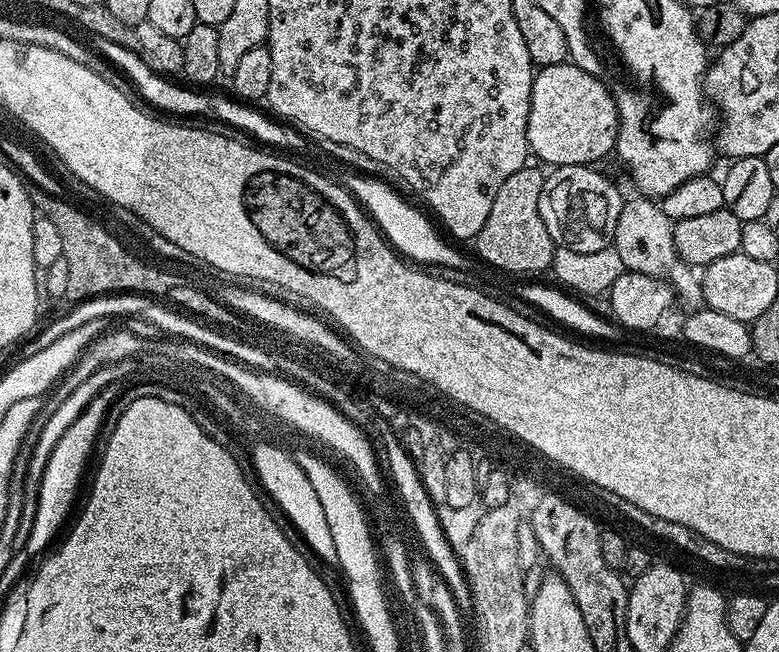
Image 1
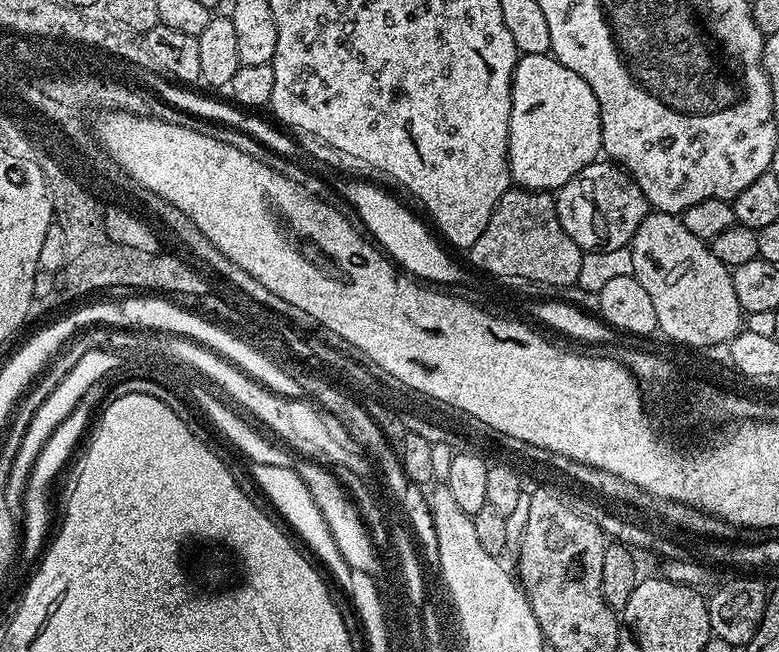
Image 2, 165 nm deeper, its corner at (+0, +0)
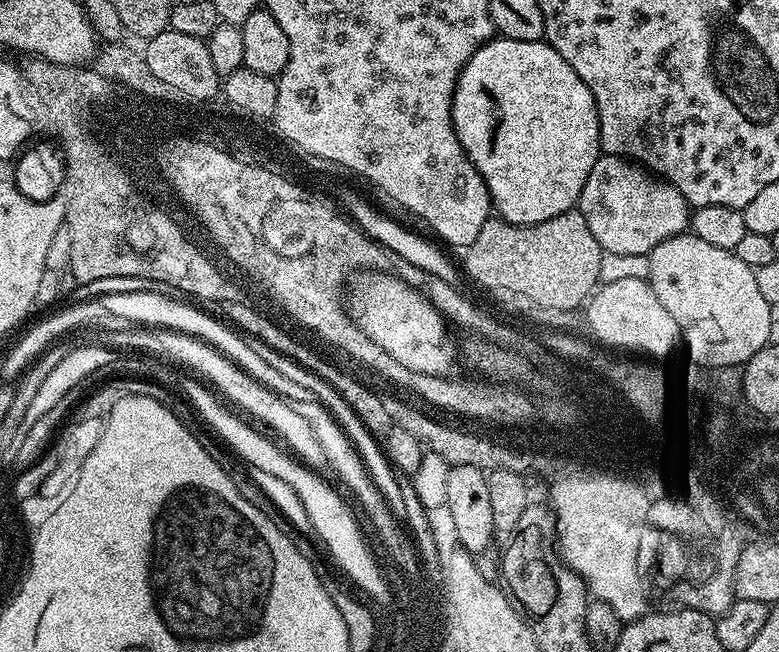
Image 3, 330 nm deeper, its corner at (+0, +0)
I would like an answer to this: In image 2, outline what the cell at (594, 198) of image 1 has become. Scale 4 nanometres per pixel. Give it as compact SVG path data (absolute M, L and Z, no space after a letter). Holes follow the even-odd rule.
M611 162L586 166L555 193L554 199L562 230L566 230L566 234L570 234L585 252L629 247L633 234L650 211L648 199L642 190L638 190L631 176L619 164Z

